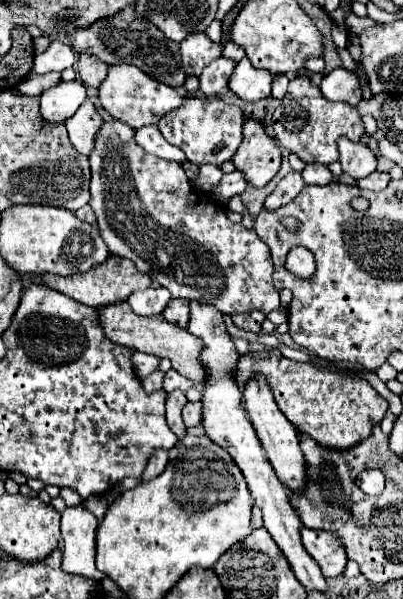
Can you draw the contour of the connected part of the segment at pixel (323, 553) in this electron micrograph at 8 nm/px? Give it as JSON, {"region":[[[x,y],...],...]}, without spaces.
{"region":[[[303,527],[301,539],[307,553],[317,561],[325,577],[337,577],[343,573],[347,555],[343,543],[335,535],[329,535],[327,531],[315,531]]]}

